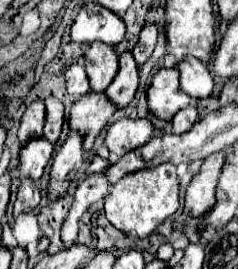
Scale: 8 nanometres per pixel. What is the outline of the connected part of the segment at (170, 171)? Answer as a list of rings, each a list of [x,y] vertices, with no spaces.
[[[162,163],[154,169],[142,169],[136,173],[130,173],[126,177],[122,177],[116,185],[112,185],[110,195],[106,197],[106,205],[104,205],[104,213],[108,217],[108,221],[128,233],[134,231],[140,239],[148,237],[164,219],[168,219],[170,215],[176,213],[178,209],[178,175],[176,175],[176,165],[172,163]]]

